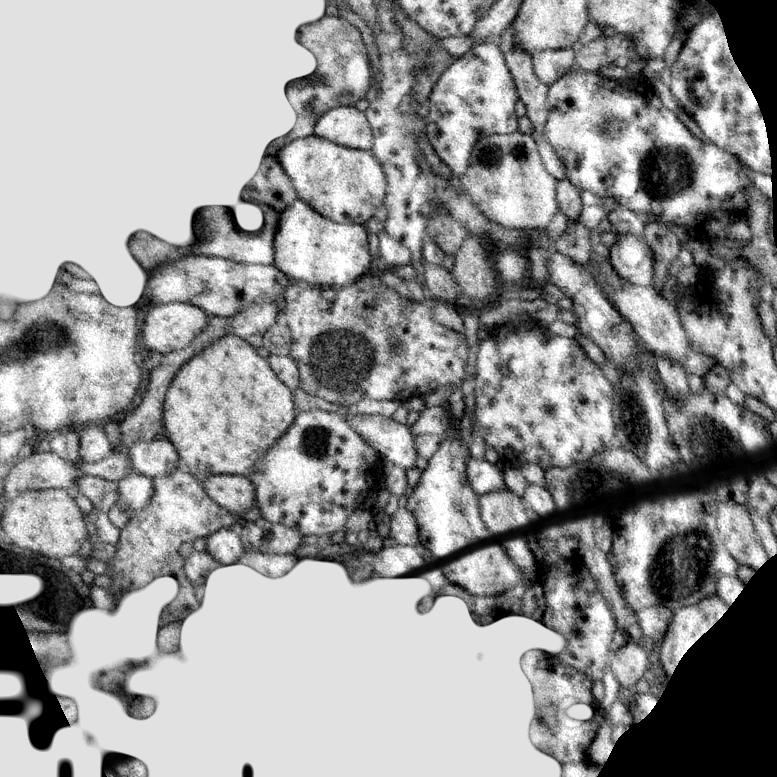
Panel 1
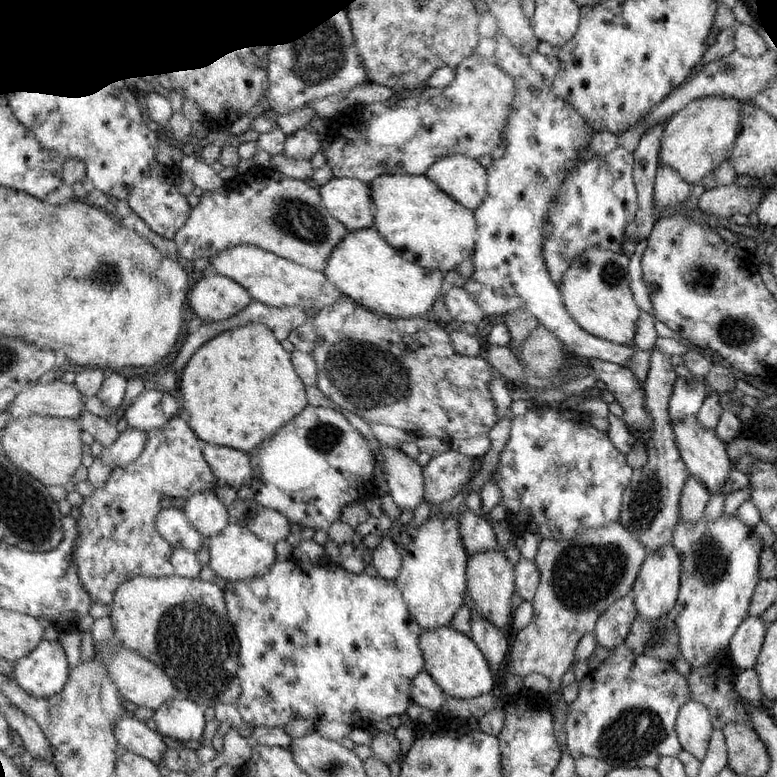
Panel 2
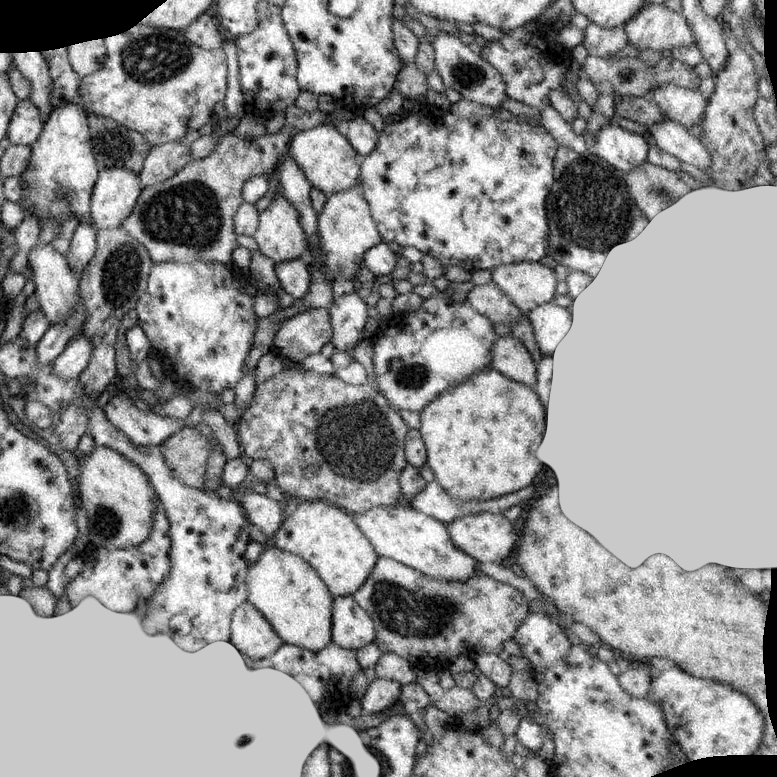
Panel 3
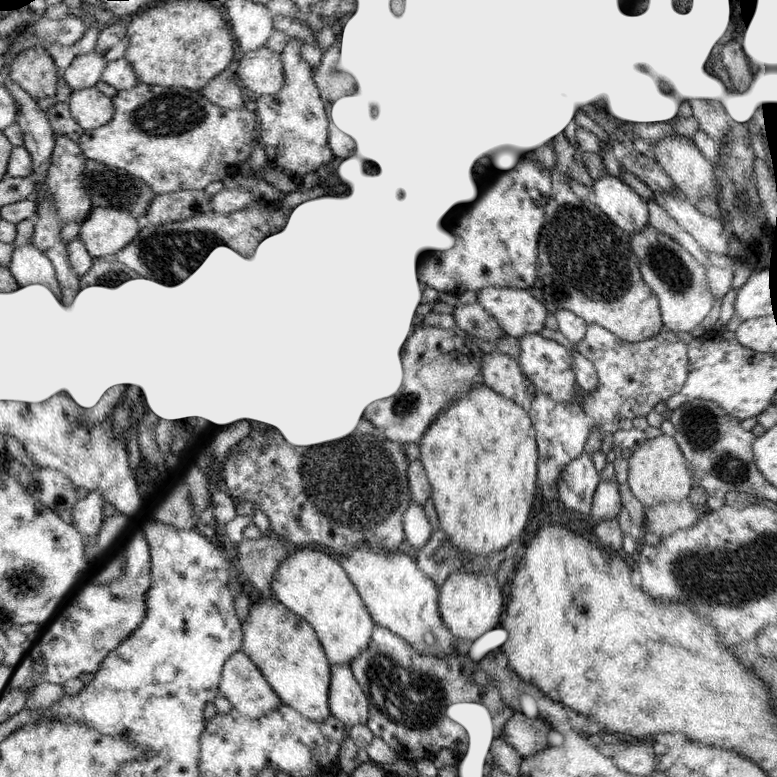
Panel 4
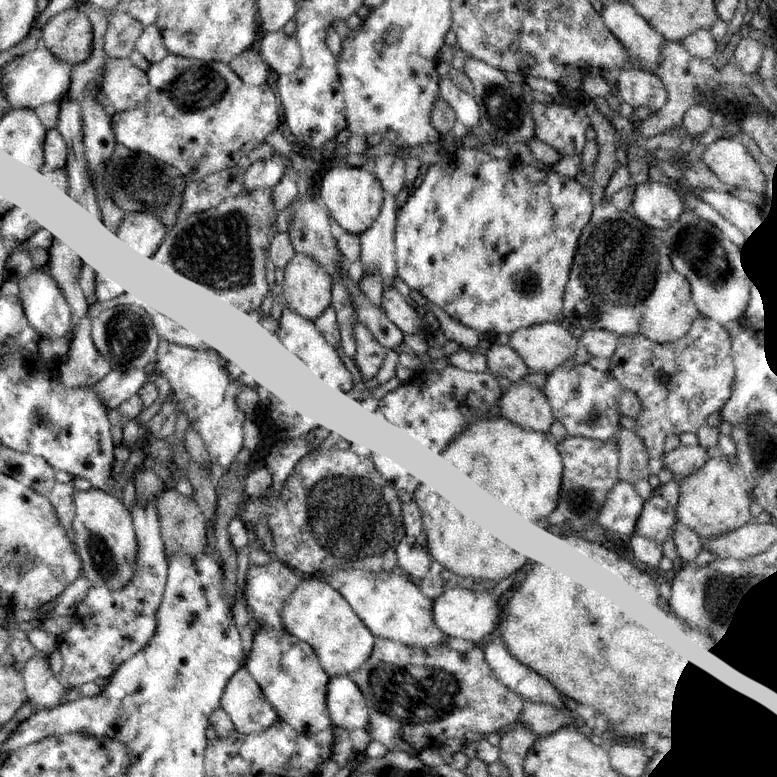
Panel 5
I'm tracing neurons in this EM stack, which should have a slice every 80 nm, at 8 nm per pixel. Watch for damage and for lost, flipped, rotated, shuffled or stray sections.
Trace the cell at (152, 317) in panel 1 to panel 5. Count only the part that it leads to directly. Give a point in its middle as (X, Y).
(460, 613)

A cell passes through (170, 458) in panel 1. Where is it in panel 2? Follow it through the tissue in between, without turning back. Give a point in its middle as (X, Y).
(150, 409)

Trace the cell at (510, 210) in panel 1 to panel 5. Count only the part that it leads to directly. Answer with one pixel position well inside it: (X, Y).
(103, 530)

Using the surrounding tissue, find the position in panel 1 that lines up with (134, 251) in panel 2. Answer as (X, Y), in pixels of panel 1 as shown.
(69, 304)

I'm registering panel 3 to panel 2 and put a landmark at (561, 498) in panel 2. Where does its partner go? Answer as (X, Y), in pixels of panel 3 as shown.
(203, 291)

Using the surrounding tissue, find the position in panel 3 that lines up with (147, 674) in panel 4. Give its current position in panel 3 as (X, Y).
(166, 627)

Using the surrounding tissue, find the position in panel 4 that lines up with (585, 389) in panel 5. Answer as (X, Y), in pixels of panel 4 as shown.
(556, 362)

